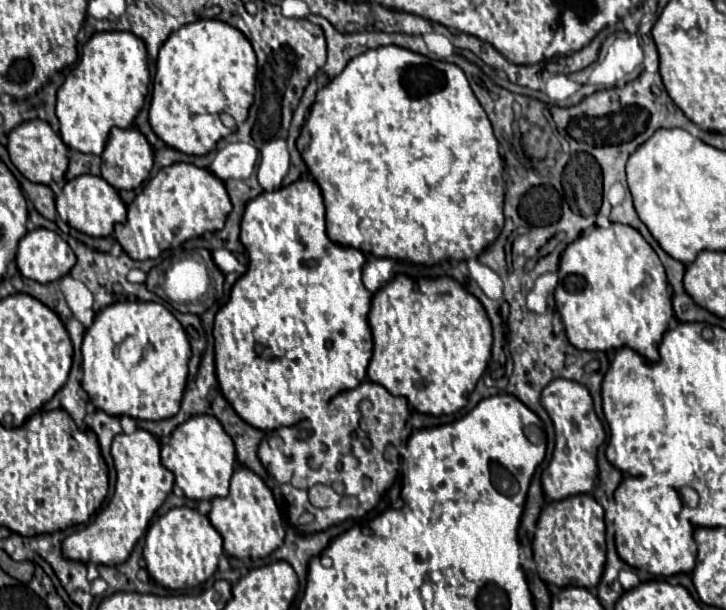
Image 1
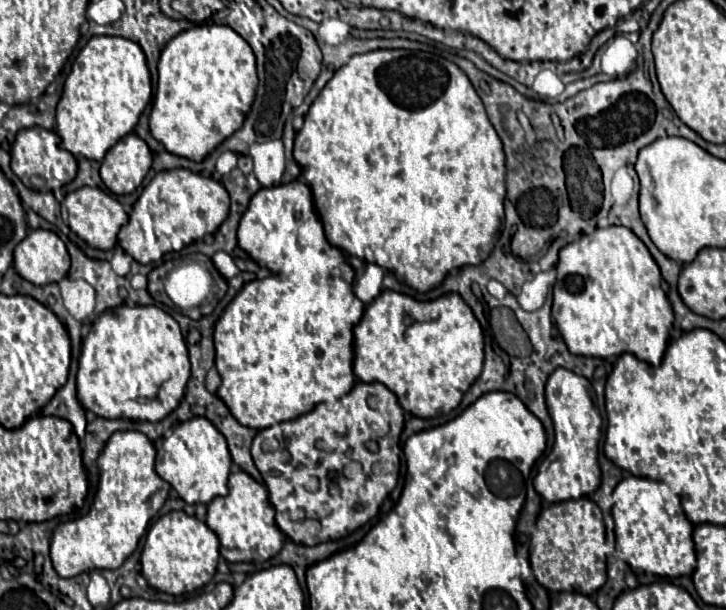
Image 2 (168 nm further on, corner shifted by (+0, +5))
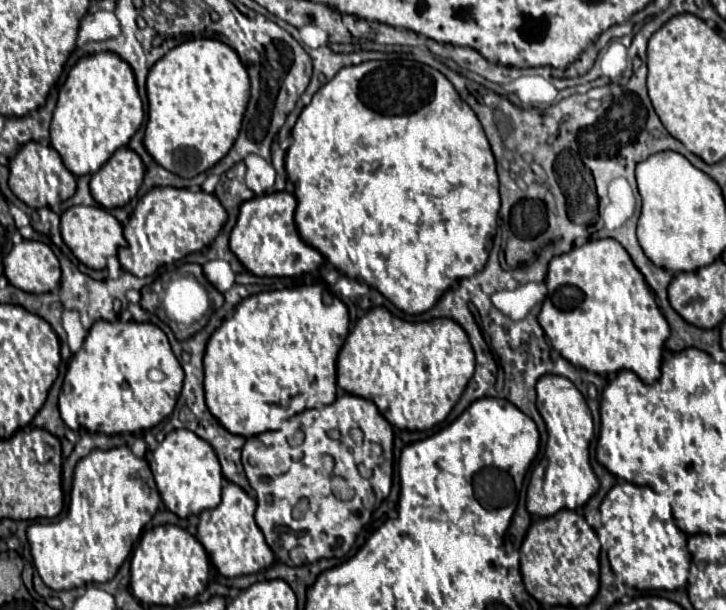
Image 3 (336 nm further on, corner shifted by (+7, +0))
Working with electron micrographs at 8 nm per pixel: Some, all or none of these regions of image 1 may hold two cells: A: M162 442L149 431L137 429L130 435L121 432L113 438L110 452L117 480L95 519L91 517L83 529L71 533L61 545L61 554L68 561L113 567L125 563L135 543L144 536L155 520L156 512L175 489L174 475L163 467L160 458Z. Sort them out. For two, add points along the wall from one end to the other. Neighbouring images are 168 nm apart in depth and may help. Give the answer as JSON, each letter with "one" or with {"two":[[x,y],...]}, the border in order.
{"A":"one"}

